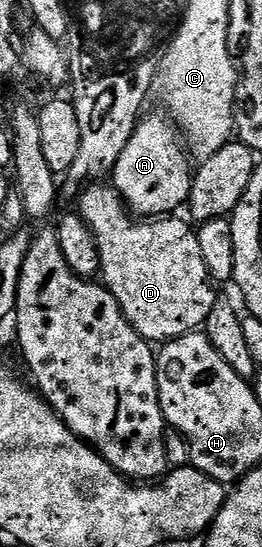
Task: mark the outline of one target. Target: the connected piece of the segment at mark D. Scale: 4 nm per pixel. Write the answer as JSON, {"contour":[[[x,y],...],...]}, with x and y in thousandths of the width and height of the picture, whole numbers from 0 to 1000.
{"contour":[[[370,333],[321,346],[298,367],[298,391],[344,413],[382,466],[378,503],[412,536],[450,552],[466,574],[511,596],[534,616],[569,625],[676,622],[718,607],[775,601],[802,581],[802,567],[832,552],[817,514],[786,494],[771,450],[756,450],[752,419],[714,400],[580,399],[538,406],[489,386],[473,364],[424,335]]]}

